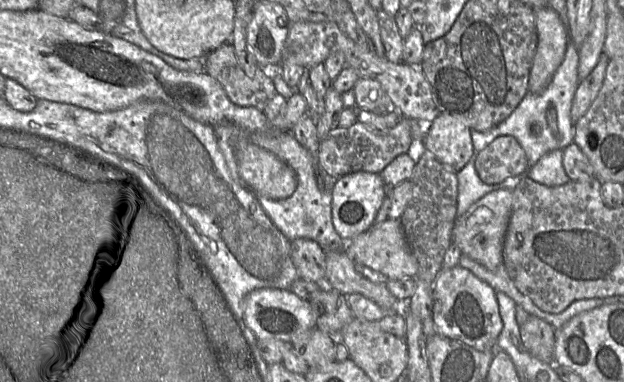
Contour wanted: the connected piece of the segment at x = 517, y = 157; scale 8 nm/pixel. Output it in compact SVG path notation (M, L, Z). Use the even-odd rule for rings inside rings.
M503 135L476 154L475 168L482 182L498 184L522 174L527 168L527 157L513 136Z

